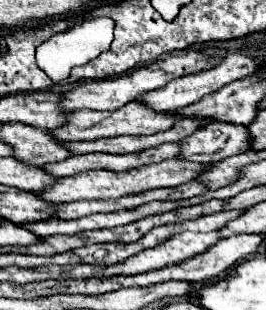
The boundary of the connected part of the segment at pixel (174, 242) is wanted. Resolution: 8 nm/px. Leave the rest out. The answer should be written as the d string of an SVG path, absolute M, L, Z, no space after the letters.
M185 231L185 233L177 233L173 237L169 237L167 241L163 241L161 245L157 247L151 247L147 251L141 251L139 255L133 255L121 263L115 263L115 265L71 265L67 269L67 275L71 279L89 279L89 277L97 277L97 275L137 275L141 271L153 271L157 267L165 267L165 265L173 265L173 263L181 263L193 255L199 255L201 251L207 251L211 247L211 243L217 243L219 241L219 235L217 231L213 233L191 233L191 231Z

